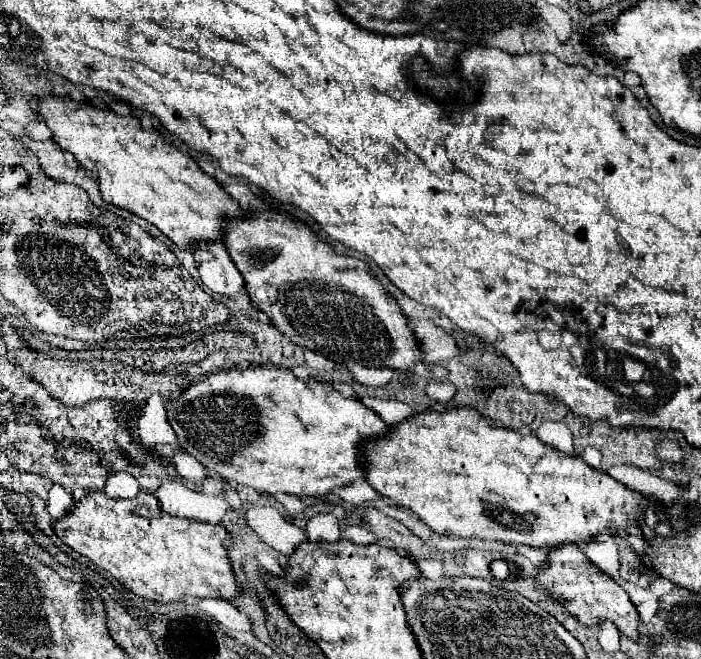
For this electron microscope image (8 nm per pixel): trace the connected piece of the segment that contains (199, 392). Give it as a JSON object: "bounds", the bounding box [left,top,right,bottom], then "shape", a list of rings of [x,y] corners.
{"bounds":[168,368,388,496],"shape":[[[234,368],[234,370],[220,370],[220,372],[206,374],[204,378],[194,382],[188,390],[184,390],[178,398],[170,400],[168,422],[170,422],[172,430],[176,432],[178,446],[182,450],[186,450],[190,456],[194,456],[204,468],[208,468],[208,472],[220,476],[222,480],[234,480],[236,484],[254,488],[256,492],[266,492],[272,496],[278,492],[294,494],[294,496],[324,496],[332,488],[346,486],[352,480],[364,478],[364,468],[360,464],[360,442],[376,438],[382,432],[388,432],[388,426],[380,420],[380,416],[372,414],[370,408],[364,408],[364,404],[360,404],[358,398],[346,398],[338,390],[334,390],[332,384],[328,384],[328,382],[320,382],[316,378],[310,378],[310,376],[298,378],[292,370],[282,370],[282,368],[246,368],[246,370]]]}

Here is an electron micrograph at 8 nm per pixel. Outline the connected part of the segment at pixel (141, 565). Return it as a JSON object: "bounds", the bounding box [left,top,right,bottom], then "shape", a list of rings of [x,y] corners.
{"bounds":[54,492,238,602],"shape":[[[86,492],[84,498],[76,500],[70,512],[60,520],[54,520],[56,536],[80,556],[86,556],[96,566],[110,572],[124,588],[140,598],[154,602],[180,602],[186,598],[222,598],[232,600],[238,596],[238,582],[232,574],[224,540],[228,538],[226,528],[220,524],[206,524],[198,520],[184,520],[164,516],[156,504],[156,496],[150,492],[138,492],[136,498],[110,498],[104,492]]]}

